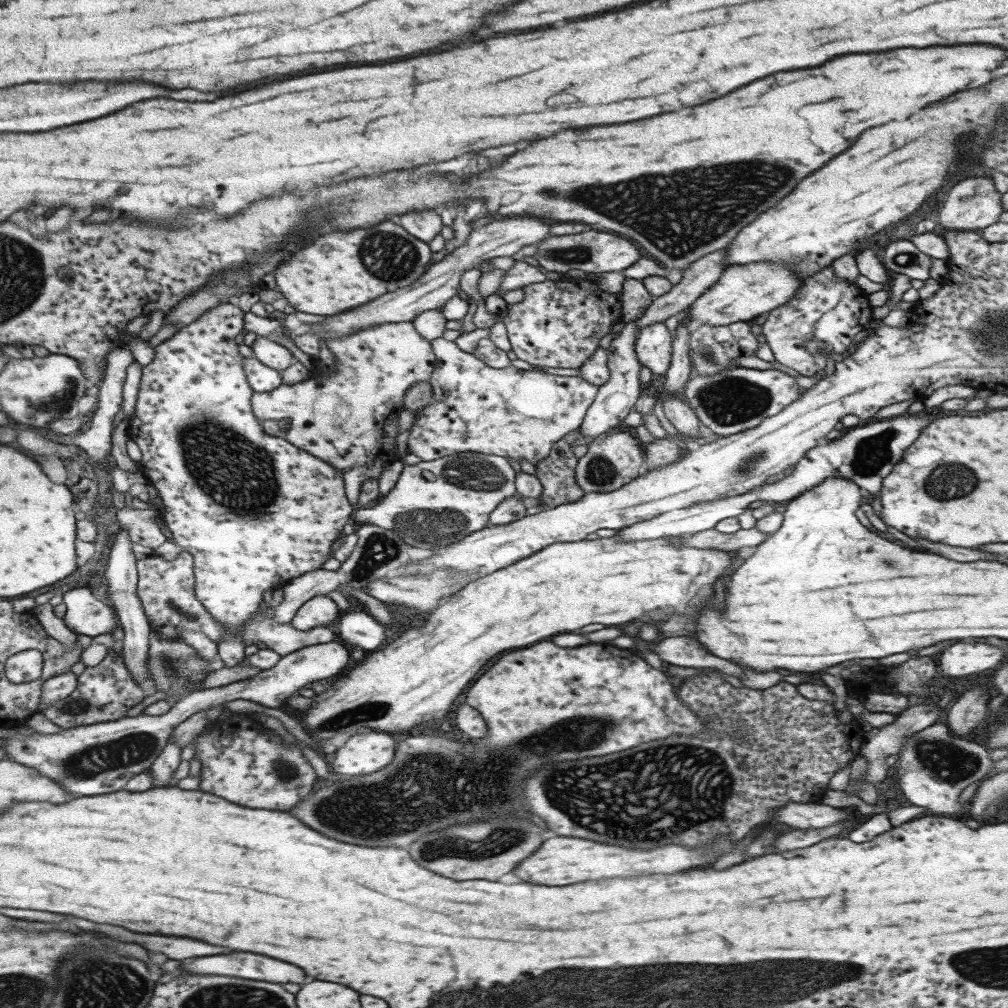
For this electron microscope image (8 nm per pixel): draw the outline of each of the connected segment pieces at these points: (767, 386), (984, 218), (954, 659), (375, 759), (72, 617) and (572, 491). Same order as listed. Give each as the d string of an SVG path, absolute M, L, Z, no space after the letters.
M737 366L712 376L692 374L683 399L693 408L703 429L725 437L760 427L764 420L796 403L802 395L800 389L794 377L778 369L758 370Z
M969 177L959 181L946 196L946 200L940 208L937 227L942 230L974 230L983 228L998 222L1000 213L1004 210L1001 203L1002 194L995 190L993 180L990 177Z
M956 642L944 654L940 654L940 668L948 676L968 676L998 666L1004 658L1004 650L982 642Z
M368 732L352 736L342 748L336 750L332 760L332 770L338 774L370 774L386 764L394 756L396 742L390 734Z
M86 584L65 592L62 598L67 608L64 624L76 634L90 637L114 634L120 626L112 608L98 600Z
M579 428L559 440L550 455L536 465L536 477L543 486L543 493L538 496L539 503L545 508L556 507L577 501L585 495L582 487L576 483L577 462L579 461L572 444L579 438Z

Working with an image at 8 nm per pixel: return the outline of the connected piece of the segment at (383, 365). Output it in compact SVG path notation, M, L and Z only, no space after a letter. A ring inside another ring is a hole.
M411 321L378 324L352 332L352 336L340 336L338 340L330 338L326 340L326 347L334 353L334 370L330 372L330 376L308 378L293 386L282 384L271 392L253 392L251 407L254 417L260 422L287 419L291 426L284 438L295 448L308 452L331 468L340 470L344 478L345 494L350 504L356 505L364 480L379 479L384 467L398 461L393 449L398 436L398 419L403 410L405 393L416 383L430 379L436 367L436 356L430 340L422 338Z

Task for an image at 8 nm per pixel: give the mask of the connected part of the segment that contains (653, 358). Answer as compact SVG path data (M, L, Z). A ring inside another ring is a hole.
M664 322L642 328L636 339L636 356L652 374L662 376L671 365L672 336Z

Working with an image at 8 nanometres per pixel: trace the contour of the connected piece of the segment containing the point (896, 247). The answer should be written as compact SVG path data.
M898 239L884 248L883 265L890 273L906 274L911 279L928 280L932 257L922 253L910 240Z

